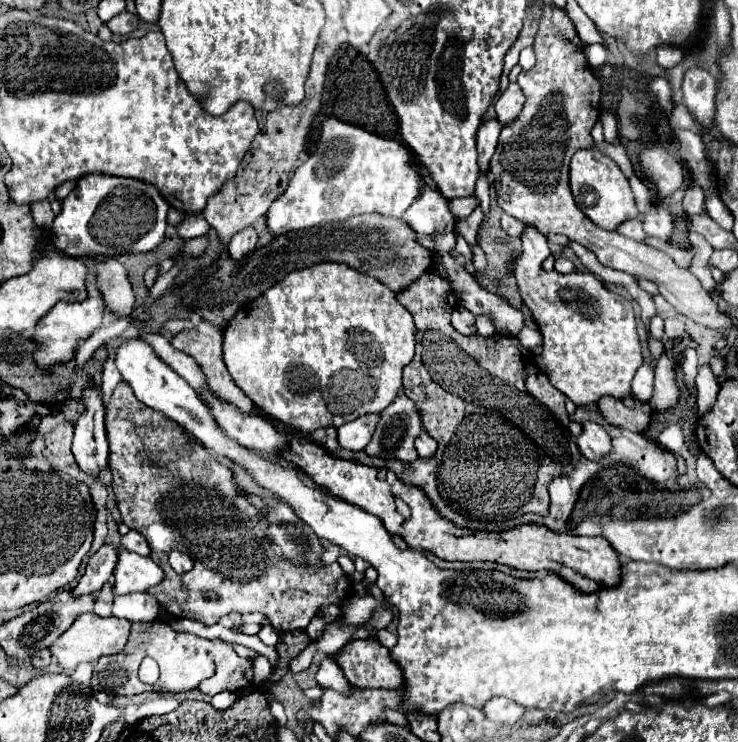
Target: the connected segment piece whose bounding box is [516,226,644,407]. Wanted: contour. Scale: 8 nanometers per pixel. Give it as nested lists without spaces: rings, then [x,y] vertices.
[[[525,226],[521,241],[524,253],[517,258],[516,279],[524,305],[530,309],[544,339],[538,365],[546,373],[548,381],[578,407],[598,403],[606,395],[612,395],[616,399],[628,397],[632,377],[644,361],[642,343],[636,331],[636,315],[632,309],[632,301],[610,291],[594,273],[574,271],[562,275],[558,271],[550,271],[550,273],[544,271],[542,261],[546,259],[548,239],[535,227]]]

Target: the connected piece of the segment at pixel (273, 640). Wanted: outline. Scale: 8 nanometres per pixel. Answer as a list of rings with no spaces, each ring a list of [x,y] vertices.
[[[264,625],[264,627],[258,631],[258,637],[260,637],[266,645],[270,645],[270,647],[274,647],[274,645],[278,643],[278,639],[280,639],[278,631],[276,631],[272,625]]]

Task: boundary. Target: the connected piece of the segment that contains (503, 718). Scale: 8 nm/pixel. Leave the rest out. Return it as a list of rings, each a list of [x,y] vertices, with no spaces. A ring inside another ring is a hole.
[[[494,697],[484,705],[484,713],[492,723],[514,725],[526,713],[526,709],[506,697]]]

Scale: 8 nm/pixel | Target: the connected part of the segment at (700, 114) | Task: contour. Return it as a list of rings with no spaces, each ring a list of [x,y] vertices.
[[[700,67],[688,69],[684,73],[682,93],[684,93],[684,105],[694,115],[696,123],[704,127],[704,133],[708,133],[714,117],[716,77],[712,77],[706,69]]]

